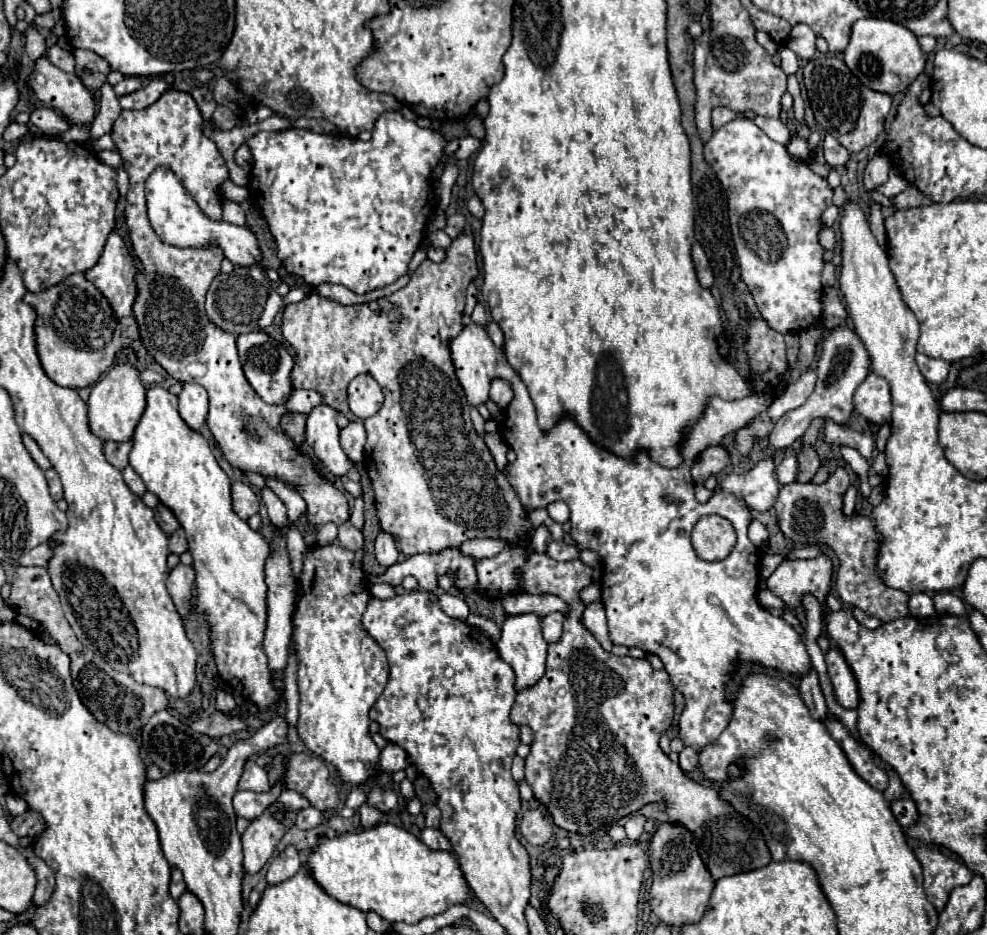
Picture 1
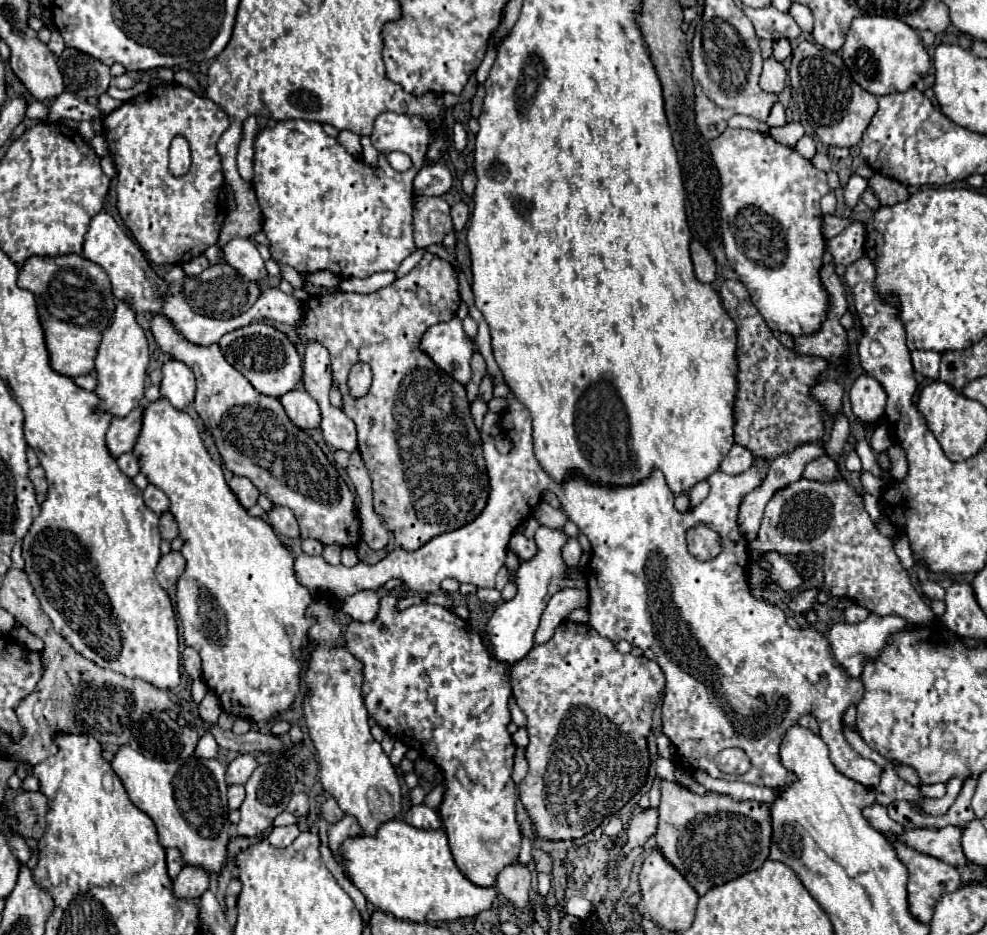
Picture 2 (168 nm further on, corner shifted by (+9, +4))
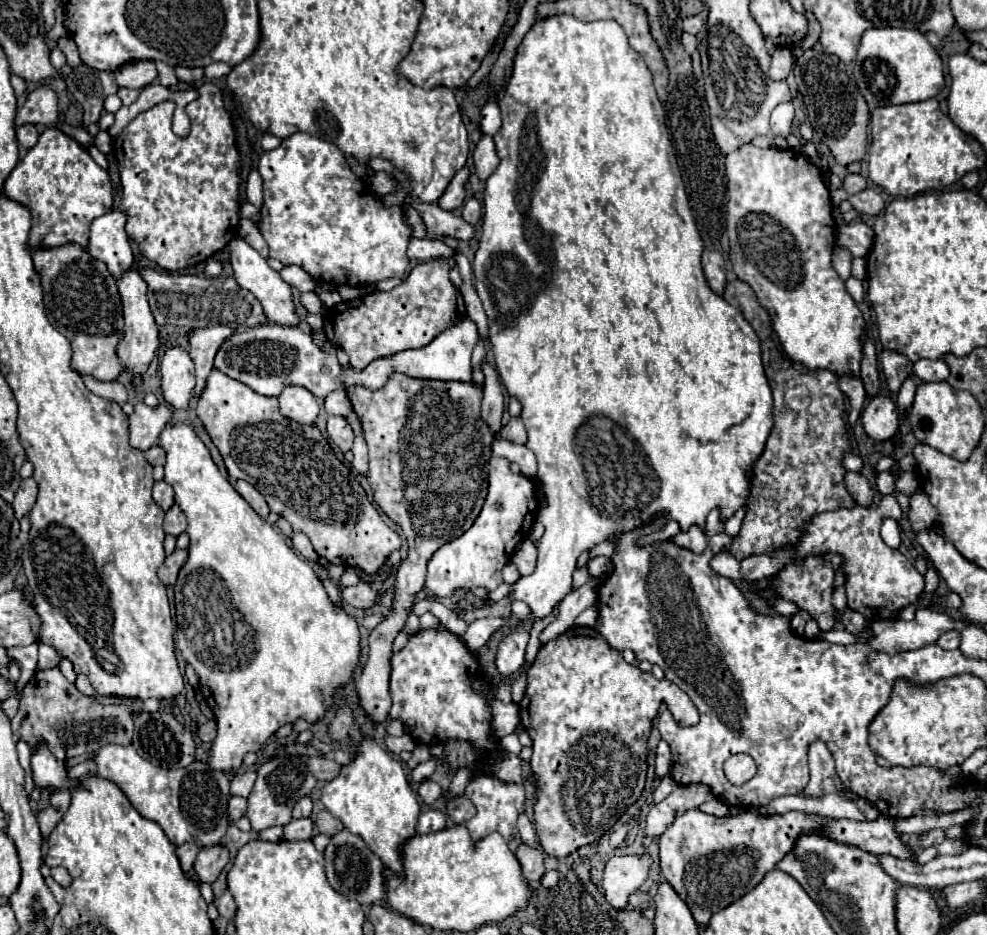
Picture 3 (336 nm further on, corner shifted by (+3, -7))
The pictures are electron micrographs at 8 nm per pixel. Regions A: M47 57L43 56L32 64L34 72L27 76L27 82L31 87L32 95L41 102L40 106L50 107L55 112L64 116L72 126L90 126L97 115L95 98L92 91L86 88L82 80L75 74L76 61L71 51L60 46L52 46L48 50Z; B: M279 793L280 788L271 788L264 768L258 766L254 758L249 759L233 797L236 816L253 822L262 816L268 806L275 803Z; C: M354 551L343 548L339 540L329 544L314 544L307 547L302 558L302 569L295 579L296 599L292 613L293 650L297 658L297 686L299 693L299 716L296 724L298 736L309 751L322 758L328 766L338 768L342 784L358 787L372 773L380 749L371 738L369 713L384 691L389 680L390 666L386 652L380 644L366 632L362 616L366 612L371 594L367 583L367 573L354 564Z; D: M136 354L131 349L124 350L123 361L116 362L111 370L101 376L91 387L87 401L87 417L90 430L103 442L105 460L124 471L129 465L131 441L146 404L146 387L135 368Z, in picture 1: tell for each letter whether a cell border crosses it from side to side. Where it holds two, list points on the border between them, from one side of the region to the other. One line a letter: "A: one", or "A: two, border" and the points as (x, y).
A: two, border (47, 56), (47, 59), (57, 67), (68, 73), (74, 73)
B: two, border (271, 788), (267, 791), (237, 791)
C: one
D: two, border (130, 441), (118, 443), (107, 440), (103, 442)

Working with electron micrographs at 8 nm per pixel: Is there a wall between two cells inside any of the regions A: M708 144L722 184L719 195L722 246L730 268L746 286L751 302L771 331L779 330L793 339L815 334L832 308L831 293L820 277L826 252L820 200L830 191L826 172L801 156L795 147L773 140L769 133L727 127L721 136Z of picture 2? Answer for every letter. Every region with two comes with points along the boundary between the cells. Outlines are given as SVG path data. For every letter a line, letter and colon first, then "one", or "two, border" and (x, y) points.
A: one

